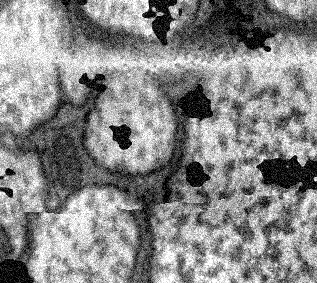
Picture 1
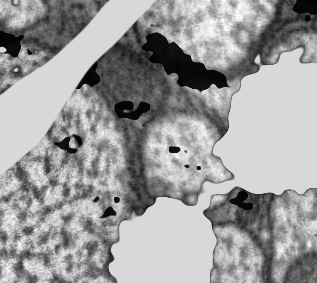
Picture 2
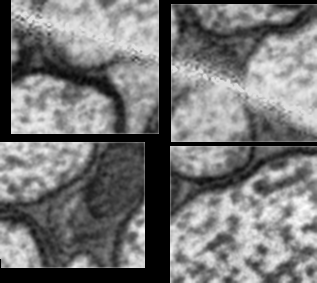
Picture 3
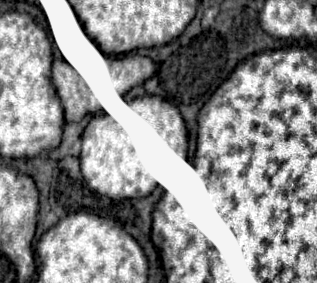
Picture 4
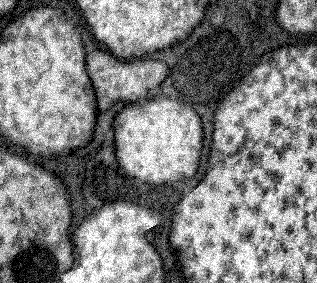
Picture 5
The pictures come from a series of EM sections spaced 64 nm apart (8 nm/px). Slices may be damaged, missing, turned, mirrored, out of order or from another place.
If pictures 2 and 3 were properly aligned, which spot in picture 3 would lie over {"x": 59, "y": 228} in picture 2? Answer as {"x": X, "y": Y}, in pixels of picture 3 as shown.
{"x": 299, "y": 239}

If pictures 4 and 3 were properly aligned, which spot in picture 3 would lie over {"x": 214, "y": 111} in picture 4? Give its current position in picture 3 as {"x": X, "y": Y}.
{"x": 192, "y": 212}

